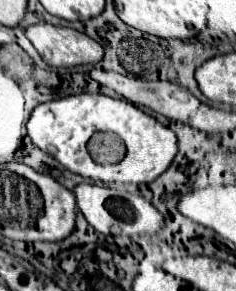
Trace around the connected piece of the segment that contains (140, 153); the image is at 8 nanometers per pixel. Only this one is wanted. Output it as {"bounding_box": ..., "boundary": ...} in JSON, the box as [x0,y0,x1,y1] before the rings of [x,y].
{"bounding_box":[26,94,178,184],"boundary":[[[76,94],[76,96],[66,96],[60,100],[38,104],[26,122],[26,130],[30,140],[40,150],[54,156],[64,168],[84,178],[92,178],[100,182],[122,182],[122,184],[152,182],[162,172],[166,172],[166,168],[172,164],[178,152],[176,134],[168,126],[162,126],[156,118],[144,114],[128,100],[114,100],[104,94]]]}

